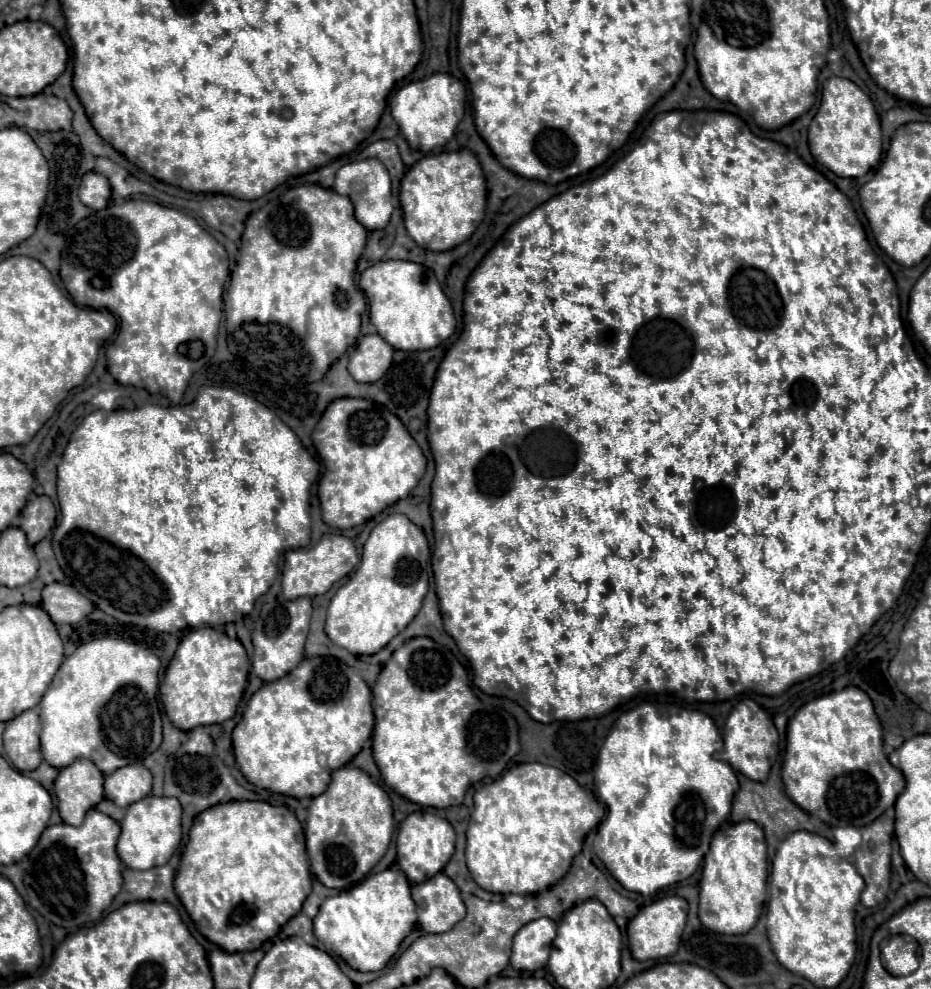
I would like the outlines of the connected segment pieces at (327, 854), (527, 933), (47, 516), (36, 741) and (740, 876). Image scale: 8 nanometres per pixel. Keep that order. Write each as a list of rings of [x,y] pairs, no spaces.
[[[352,765],[336,769],[328,789],[314,797],[308,807],[306,851],[312,873],[326,887],[354,887],[386,853],[392,841],[392,823],[394,817],[390,797],[370,779],[368,773]]]
[[[542,917],[526,923],[514,935],[510,965],[516,971],[542,969],[548,963],[554,937],[556,937],[556,921]]]
[[[32,495],[24,511],[20,511],[20,519],[22,519],[20,529],[26,533],[28,543],[36,545],[40,539],[44,539],[52,531],[56,523],[56,507],[50,501],[50,497]]]
[[[34,709],[8,721],[4,731],[4,751],[18,771],[32,771],[42,763],[40,717]]]
[[[754,821],[722,825],[712,837],[710,851],[704,857],[702,867],[698,917],[704,927],[726,935],[742,935],[750,931],[766,899],[766,877],[768,855],[764,831]]]

